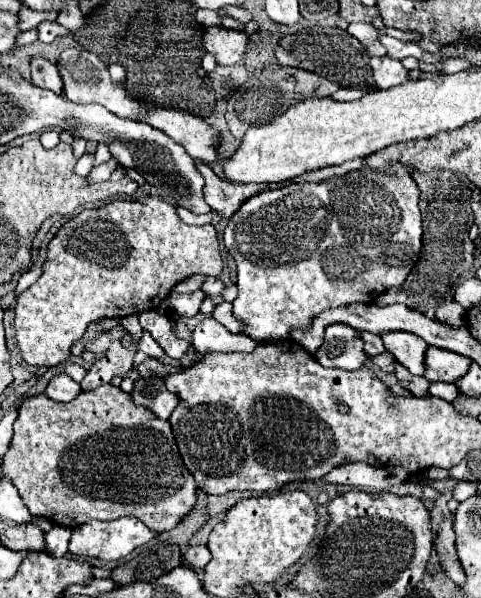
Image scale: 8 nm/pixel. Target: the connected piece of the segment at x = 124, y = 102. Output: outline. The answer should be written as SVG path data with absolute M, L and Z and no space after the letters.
M70 49L70 51L62 53L62 57L58 61L58 71L64 81L64 95L74 103L98 103L98 105L106 107L108 111L112 111L114 115L128 117L128 119L138 119L138 115L142 113L142 103L132 99L126 85L120 87L110 81L108 67L102 65L102 61L96 55L92 55L90 51L80 49L80 53L76 55L76 49L74 51Z

